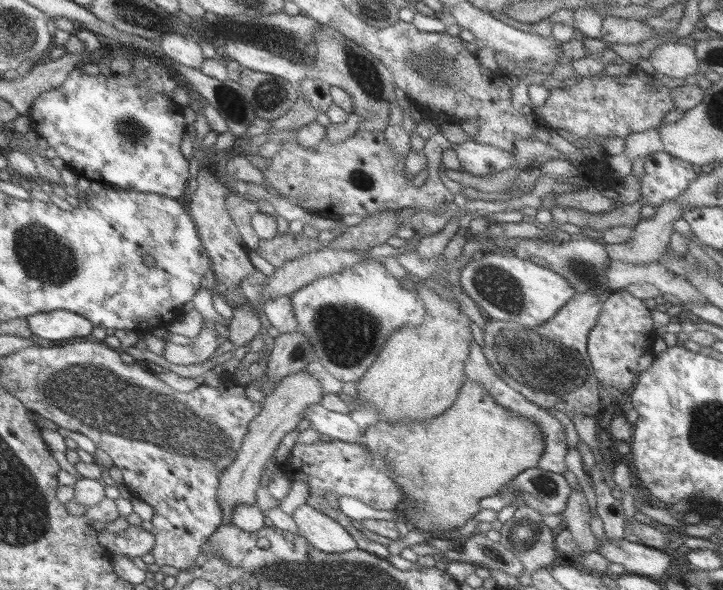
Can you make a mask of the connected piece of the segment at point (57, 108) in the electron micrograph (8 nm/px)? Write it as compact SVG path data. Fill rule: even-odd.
M134 60L134 68L136 68L136 74L128 76L117 73L112 73L111 75L104 75L102 73L98 75L88 75L82 68L75 68L60 86L40 94L36 100L32 102L32 108L30 108L28 114L28 118L32 121L32 130L42 139L46 140L48 146L53 148L58 155L57 157L64 161L66 167L89 181L103 183L117 190L161 194L168 198L180 200L180 196L182 196L186 188L186 182L188 182L190 177L189 161L184 158L180 151L180 142L183 133L187 132L189 128L184 122L184 108L172 102L172 98L170 98L176 88L176 81L172 80L170 70L166 70L166 68L162 68L162 66L156 66L156 64L152 64L152 62L148 62L148 60Z

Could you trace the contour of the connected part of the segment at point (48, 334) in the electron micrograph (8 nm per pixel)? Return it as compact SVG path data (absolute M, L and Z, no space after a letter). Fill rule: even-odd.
M67 310L33 314L27 318L27 323L33 336L50 342L82 338L95 327L87 318Z

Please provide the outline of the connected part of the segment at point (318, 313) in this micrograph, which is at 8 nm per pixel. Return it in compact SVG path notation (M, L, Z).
M375 258L343 268L336 274L316 278L293 292L290 300L297 320L297 330L312 343L316 360L343 383L360 381L393 332L405 326L420 326L427 316L424 301L419 294L400 285L399 280L386 269L381 259Z

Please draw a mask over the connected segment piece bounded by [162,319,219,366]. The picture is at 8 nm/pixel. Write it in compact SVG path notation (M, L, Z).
M205 320L200 333L192 338L191 345L178 345L169 340L162 350L162 357L172 364L202 364L209 360L219 346L217 341L218 332L214 328L214 320Z

